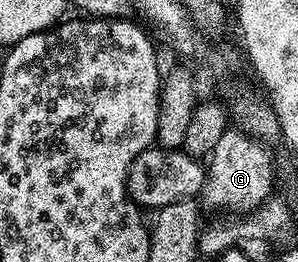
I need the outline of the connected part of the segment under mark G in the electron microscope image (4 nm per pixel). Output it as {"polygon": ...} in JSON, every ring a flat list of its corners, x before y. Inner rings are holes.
{"polygon":[[229,127,226,135,214,147,212,156,207,158,202,190,203,204,212,209,229,209,229,214,243,215,252,212,259,205,265,204,273,196,272,180,276,177,276,169,272,166,272,153,267,149,263,140,251,137,235,127]]}

